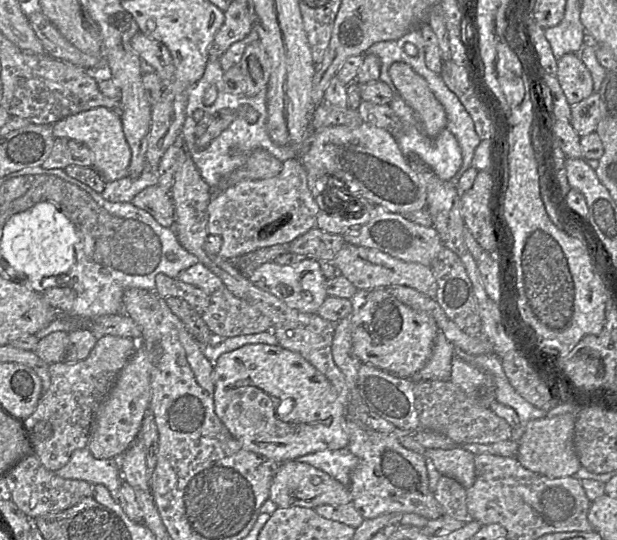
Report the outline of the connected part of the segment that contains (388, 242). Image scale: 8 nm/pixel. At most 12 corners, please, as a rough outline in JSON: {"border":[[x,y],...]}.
{"border":[[370,204],[367,221],[340,234],[405,262],[431,265],[443,247],[425,227]]}

